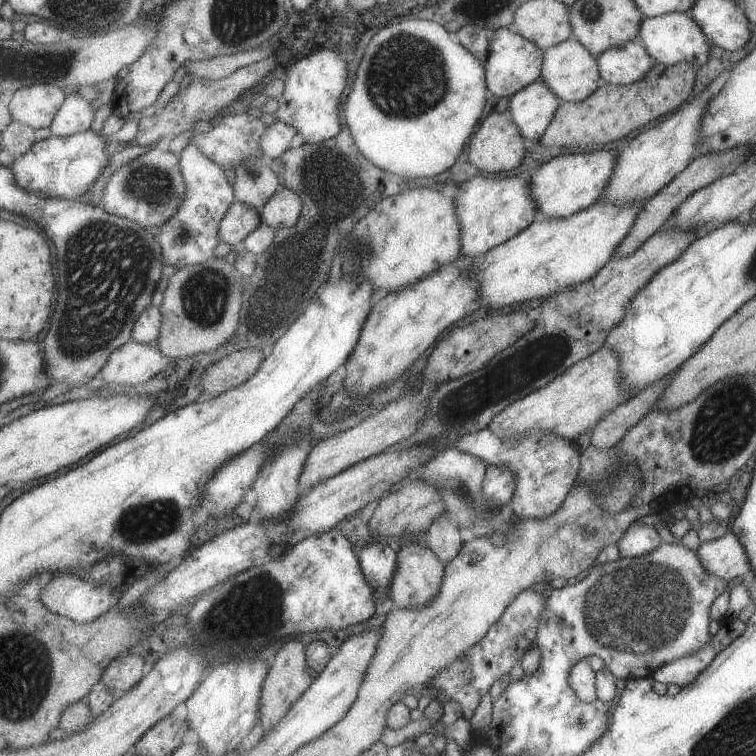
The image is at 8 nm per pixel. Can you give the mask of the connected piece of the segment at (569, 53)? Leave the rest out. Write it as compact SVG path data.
M577 38L563 41L560 45L544 50L544 80L553 89L563 102L581 102L607 84L601 78L598 62L595 56L586 49L586 46Z

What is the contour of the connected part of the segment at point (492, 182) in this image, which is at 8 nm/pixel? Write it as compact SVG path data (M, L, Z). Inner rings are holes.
M525 174L513 178L493 175L472 178L458 188L454 201L462 230L462 252L471 261L478 261L492 248L516 237L541 218Z

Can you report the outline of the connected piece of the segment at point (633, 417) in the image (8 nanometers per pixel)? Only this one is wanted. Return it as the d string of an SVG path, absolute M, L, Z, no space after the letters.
M669 376L654 382L647 389L640 390L635 396L629 397L625 402L619 403L613 410L605 414L591 428L591 446L597 450L607 450L613 445L617 445L626 430L633 427L651 410L668 380Z

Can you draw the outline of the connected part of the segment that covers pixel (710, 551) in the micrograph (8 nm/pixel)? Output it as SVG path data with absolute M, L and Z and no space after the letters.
M726 532L721 538L702 542L694 550L701 566L713 577L729 582L750 570L750 566L741 544L732 532Z

